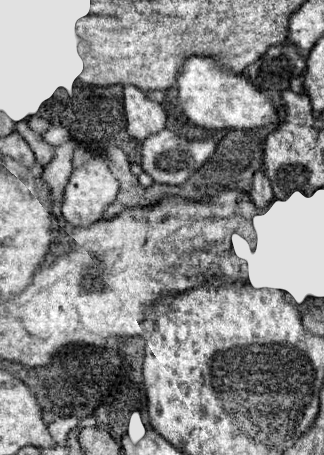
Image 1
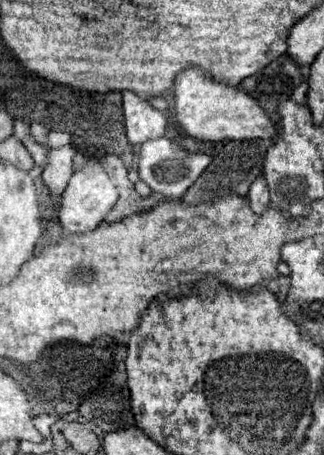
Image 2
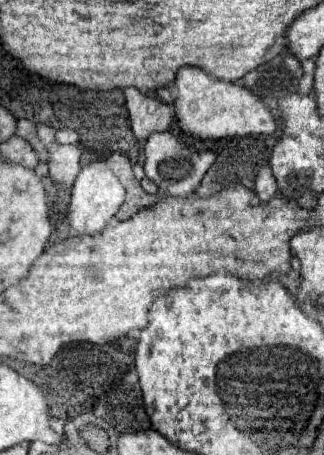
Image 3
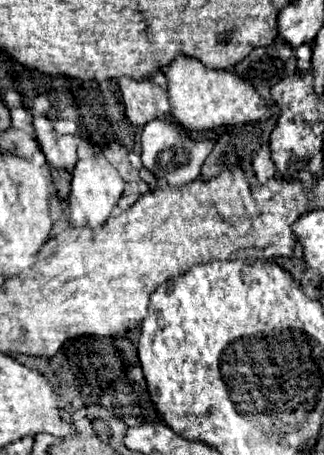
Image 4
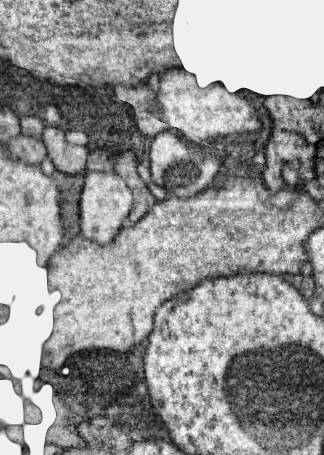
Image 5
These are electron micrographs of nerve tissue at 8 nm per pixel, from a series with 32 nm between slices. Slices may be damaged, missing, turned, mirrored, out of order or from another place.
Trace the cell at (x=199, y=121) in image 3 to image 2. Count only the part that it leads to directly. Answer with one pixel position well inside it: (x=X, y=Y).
(x=205, y=110)

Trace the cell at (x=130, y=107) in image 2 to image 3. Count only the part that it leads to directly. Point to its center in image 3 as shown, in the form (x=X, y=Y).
(x=149, y=115)

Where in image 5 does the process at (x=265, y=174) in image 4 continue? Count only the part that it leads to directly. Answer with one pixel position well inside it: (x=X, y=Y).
(x=274, y=179)

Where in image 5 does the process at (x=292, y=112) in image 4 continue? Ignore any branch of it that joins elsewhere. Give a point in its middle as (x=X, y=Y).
(x=299, y=125)

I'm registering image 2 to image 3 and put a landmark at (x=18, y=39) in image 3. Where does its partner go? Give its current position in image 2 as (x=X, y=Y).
(x=15, y=38)

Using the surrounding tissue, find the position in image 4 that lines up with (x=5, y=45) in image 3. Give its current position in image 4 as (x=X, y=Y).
(x=0, y=38)

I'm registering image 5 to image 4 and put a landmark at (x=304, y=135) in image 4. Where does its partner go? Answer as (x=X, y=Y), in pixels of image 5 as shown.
(x=298, y=147)

